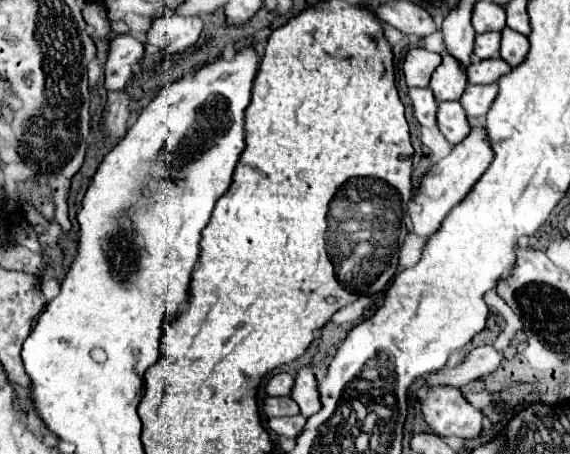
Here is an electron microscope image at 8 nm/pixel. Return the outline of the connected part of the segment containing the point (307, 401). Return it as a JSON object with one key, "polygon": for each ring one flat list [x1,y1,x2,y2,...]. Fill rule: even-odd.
{"polygon":[[300,368,294,376,294,388,290,392,290,398,300,406,302,416,310,416,320,410,318,402,318,390,316,390,316,378,310,368]]}

